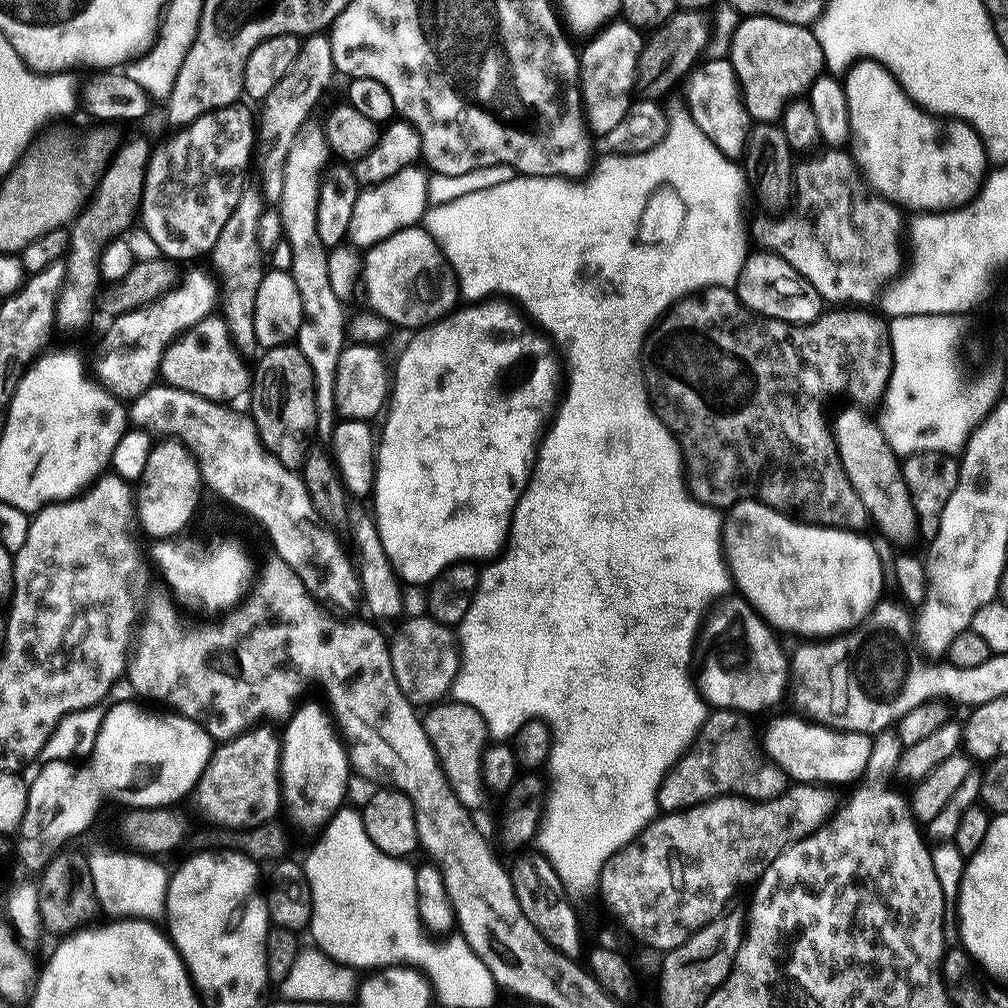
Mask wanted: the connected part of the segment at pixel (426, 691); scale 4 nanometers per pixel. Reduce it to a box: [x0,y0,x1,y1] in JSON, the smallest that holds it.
[390,614,460,706]

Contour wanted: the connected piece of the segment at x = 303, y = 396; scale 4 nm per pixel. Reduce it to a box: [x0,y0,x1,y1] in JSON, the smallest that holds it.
[250,343,316,470]

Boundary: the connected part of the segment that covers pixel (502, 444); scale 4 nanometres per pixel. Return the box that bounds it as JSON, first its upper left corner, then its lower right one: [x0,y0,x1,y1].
[374,298,558,586]

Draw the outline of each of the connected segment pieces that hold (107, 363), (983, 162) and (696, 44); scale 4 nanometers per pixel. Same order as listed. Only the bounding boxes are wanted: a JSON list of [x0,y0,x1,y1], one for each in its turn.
[[96,268,218,398],[842,58,990,214],[636,8,714,98]]

